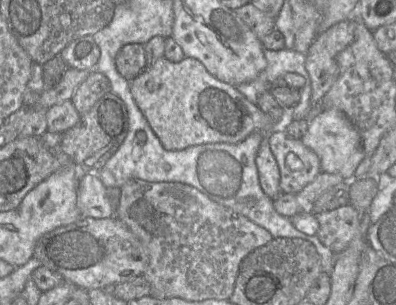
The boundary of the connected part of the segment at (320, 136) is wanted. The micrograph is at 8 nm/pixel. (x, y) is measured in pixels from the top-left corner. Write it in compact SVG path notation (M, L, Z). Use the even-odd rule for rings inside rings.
M338 109L323 110L314 117L308 123L307 132L300 141L317 154L321 172L340 174L345 181L351 181L354 178L355 171L365 156L358 130Z

